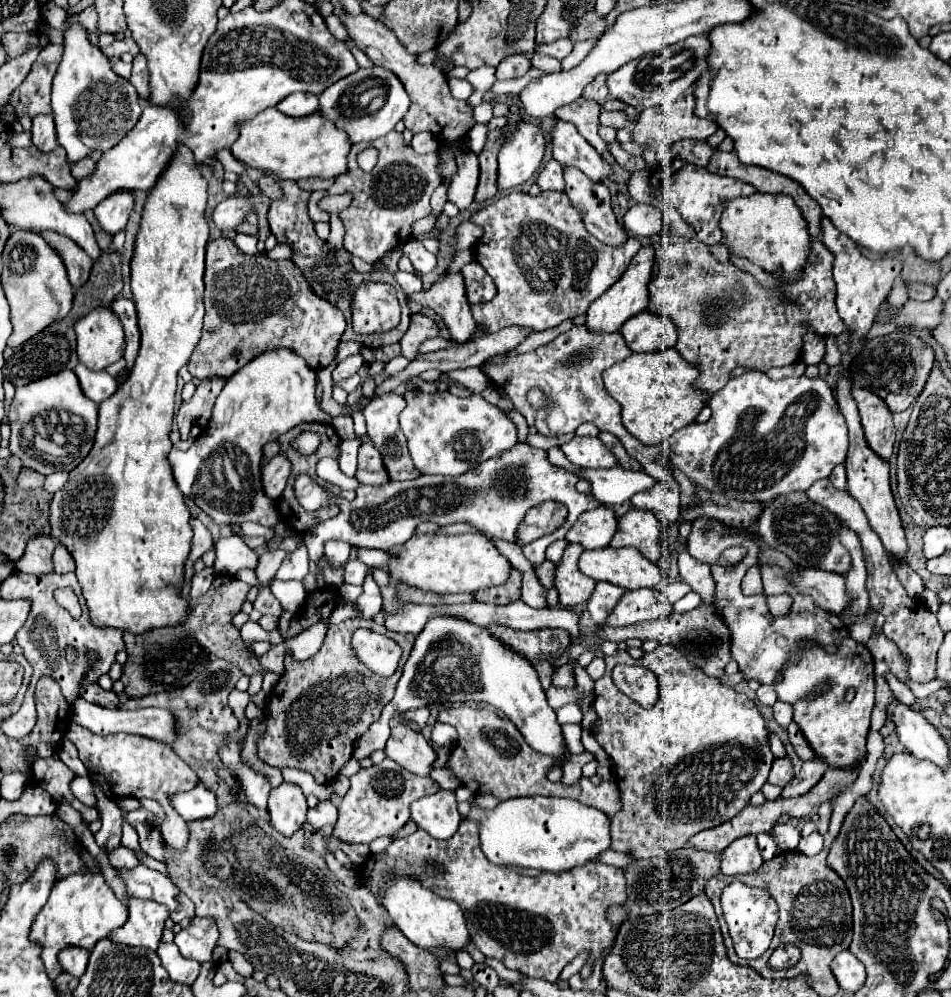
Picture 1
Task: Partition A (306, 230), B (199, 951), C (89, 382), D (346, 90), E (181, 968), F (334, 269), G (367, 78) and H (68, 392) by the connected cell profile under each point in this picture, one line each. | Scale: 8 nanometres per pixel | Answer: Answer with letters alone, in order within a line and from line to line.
A F
B
C
D G
E
H

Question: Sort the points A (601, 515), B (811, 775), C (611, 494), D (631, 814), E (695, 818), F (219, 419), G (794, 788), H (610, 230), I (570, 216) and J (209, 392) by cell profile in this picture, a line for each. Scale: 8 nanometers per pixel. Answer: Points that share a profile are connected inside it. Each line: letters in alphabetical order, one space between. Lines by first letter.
A
B G
C
D E
F
H
I
J

